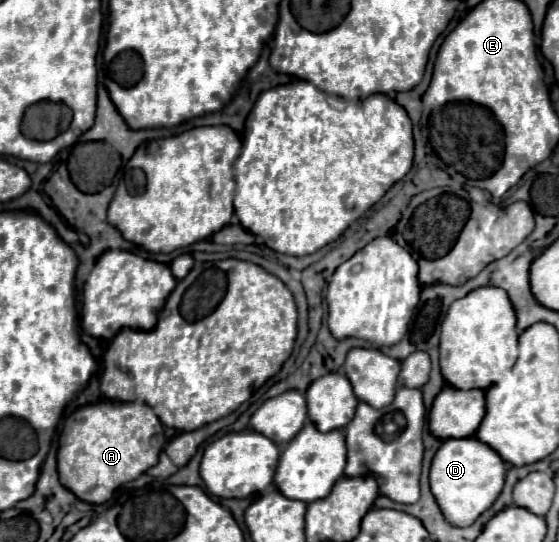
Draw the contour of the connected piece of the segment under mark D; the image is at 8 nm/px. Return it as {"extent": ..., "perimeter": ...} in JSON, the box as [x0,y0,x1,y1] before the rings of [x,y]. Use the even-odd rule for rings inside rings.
{"extent":[431,436,505,526],"perimeter":[[[475,436],[449,438],[441,442],[431,464],[431,492],[453,526],[469,526],[497,500],[505,482],[505,472],[501,456]]]}

